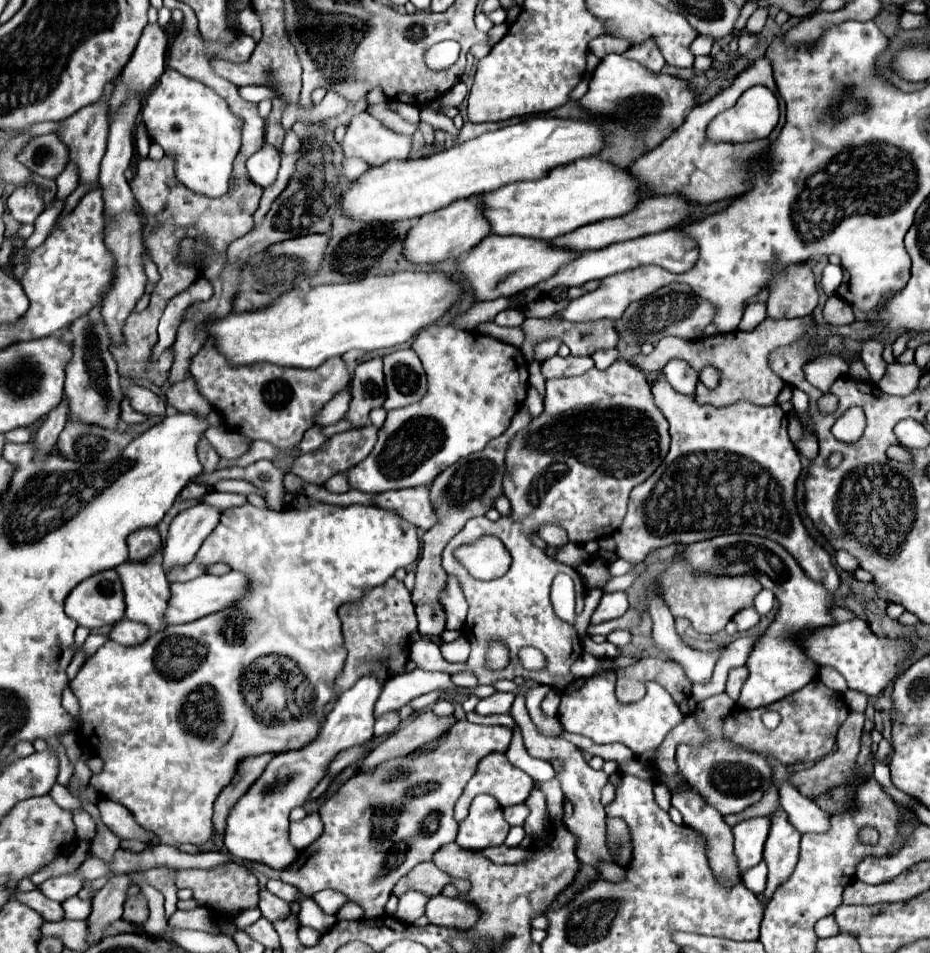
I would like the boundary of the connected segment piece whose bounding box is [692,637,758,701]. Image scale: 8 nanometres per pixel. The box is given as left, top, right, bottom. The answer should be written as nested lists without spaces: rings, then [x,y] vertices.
[[[740,637],[732,643],[728,643],[722,651],[722,655],[718,657],[716,665],[714,665],[714,673],[710,679],[710,685],[694,685],[692,687],[692,699],[694,701],[702,701],[710,695],[718,695],[724,693],[724,683],[728,677],[728,671],[734,667],[742,667],[746,663],[746,657],[750,655],[750,649],[754,645],[758,637]]]

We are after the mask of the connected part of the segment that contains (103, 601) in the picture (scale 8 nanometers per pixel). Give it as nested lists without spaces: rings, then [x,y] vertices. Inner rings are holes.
[[[114,571],[88,577],[66,599],[66,615],[88,629],[114,625],[124,617],[124,607],[122,587]]]

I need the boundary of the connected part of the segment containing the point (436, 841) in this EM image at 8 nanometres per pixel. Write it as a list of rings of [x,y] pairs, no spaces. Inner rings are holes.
[[[456,721],[448,739],[438,745],[436,751],[418,757],[416,761],[406,761],[398,757],[380,765],[370,777],[352,777],[340,791],[320,807],[320,817],[324,821],[324,833],[308,849],[300,851],[298,861],[280,871],[280,879],[296,887],[304,897],[312,897],[322,889],[334,889],[348,897],[348,901],[358,903],[364,909],[366,919],[376,919],[384,915],[384,905],[392,895],[392,887],[418,863],[432,861],[434,853],[456,839],[454,805],[462,795],[466,783],[476,771],[478,761],[492,751],[506,751],[512,739],[508,727],[486,727],[468,721]]]

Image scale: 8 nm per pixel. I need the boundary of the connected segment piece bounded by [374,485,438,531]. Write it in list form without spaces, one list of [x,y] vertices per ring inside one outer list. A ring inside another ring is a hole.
[[[430,485],[380,493],[376,497],[374,505],[398,511],[398,515],[402,515],[406,521],[410,521],[412,525],[416,525],[424,531],[434,527],[438,521],[432,501],[430,501]]]

